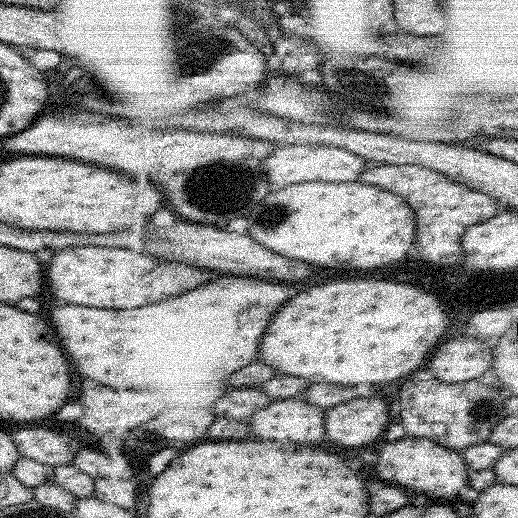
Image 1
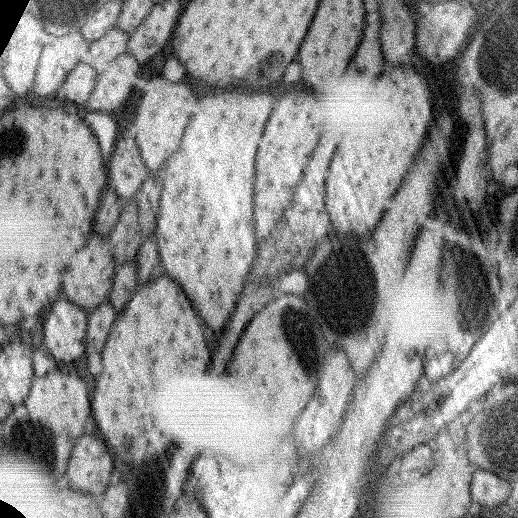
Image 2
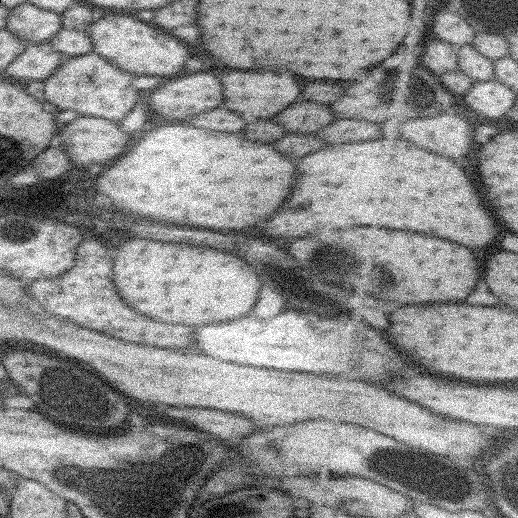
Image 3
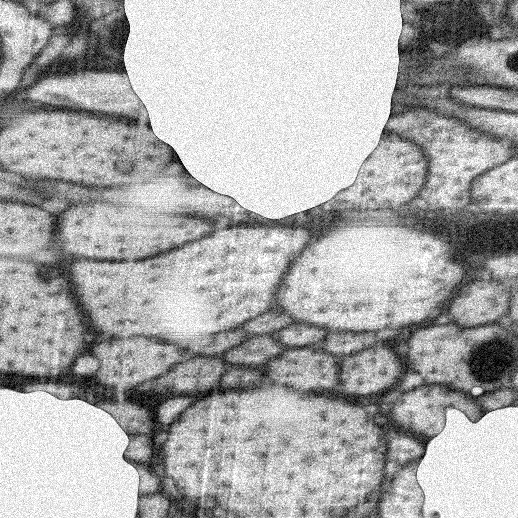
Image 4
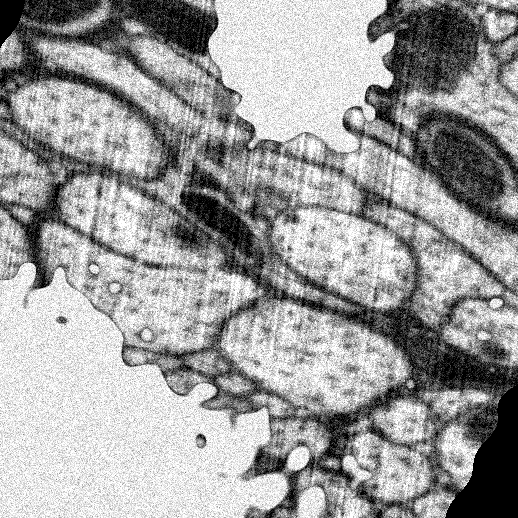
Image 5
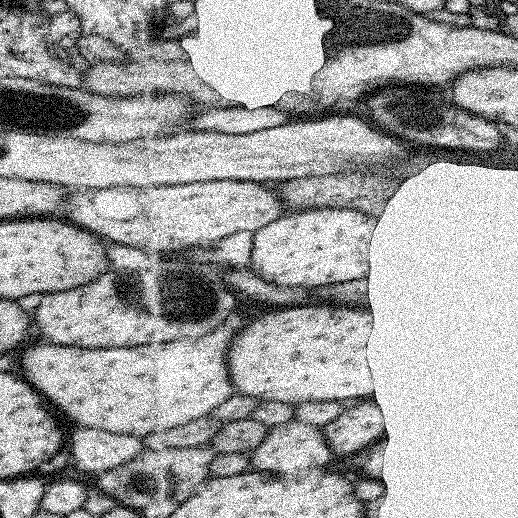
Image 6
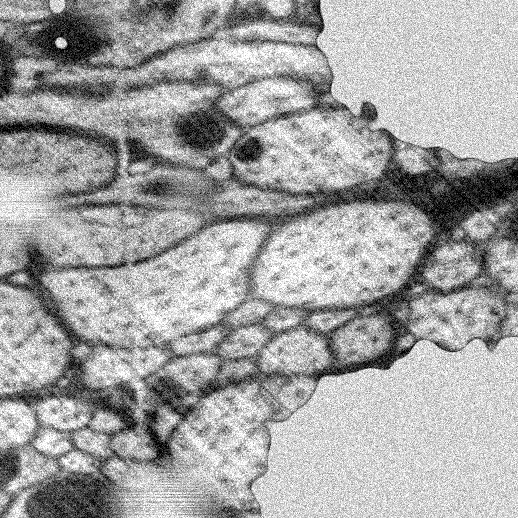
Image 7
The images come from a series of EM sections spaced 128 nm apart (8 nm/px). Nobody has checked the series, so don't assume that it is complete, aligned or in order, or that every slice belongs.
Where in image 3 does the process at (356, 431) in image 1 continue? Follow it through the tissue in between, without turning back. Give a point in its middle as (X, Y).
(174, 97)

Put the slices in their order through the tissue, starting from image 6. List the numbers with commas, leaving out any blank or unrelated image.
6, 3, 5, 7, 1, 4, 2

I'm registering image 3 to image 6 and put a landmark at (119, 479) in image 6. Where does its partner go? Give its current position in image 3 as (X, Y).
(442, 102)

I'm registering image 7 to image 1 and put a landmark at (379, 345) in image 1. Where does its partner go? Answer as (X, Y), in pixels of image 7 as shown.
(383, 259)

